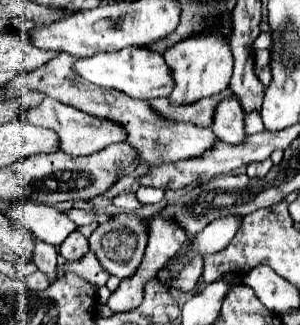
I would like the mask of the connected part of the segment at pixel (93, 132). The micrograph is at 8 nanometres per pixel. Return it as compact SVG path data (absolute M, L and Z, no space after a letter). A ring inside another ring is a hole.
M44 99L40 105L36 107L28 107L22 109L18 113L20 119L26 119L32 125L38 127L46 127L56 131L58 141L60 141L60 151L68 153L68 155L90 155L96 153L104 147L108 147L110 143L120 143L126 139L126 133L122 127L118 127L116 123L108 123L108 121L100 121L100 119L92 119L90 115L84 115L84 111L76 111L74 107L68 107L64 103L58 103L56 99Z

